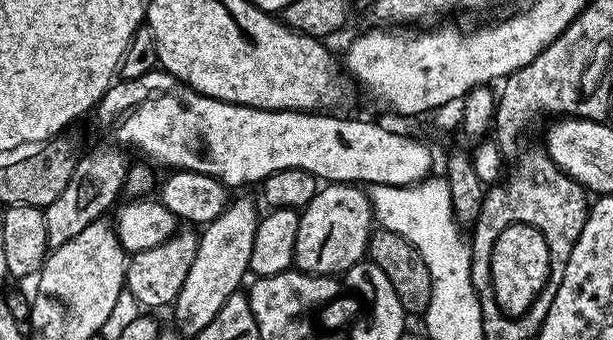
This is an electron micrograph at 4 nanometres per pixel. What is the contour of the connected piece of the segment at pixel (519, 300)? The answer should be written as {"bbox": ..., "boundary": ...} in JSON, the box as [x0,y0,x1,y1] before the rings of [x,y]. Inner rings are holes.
{"bbox":[491,223,551,317],"boundary":[[[515,223],[504,228],[491,247],[491,292],[495,307],[509,317],[523,317],[550,290],[551,255],[536,227]]]}

